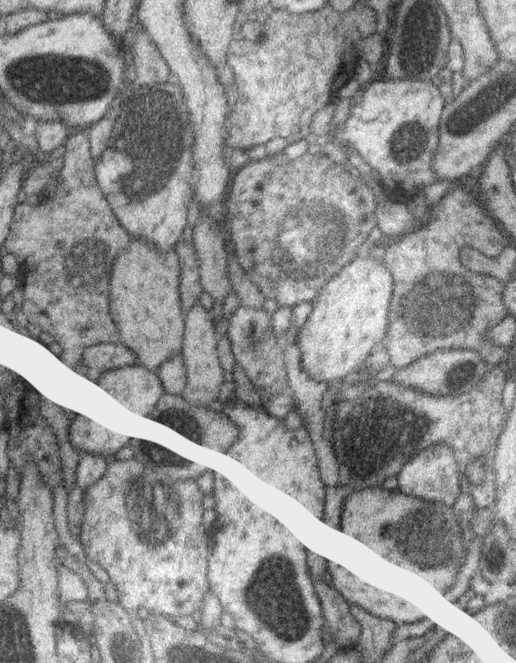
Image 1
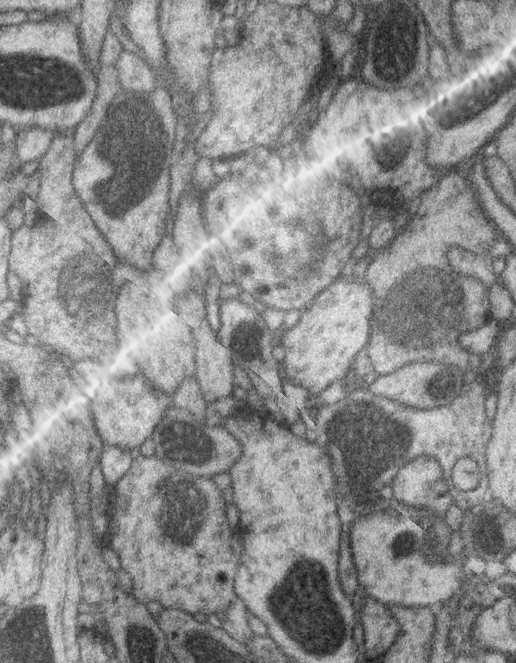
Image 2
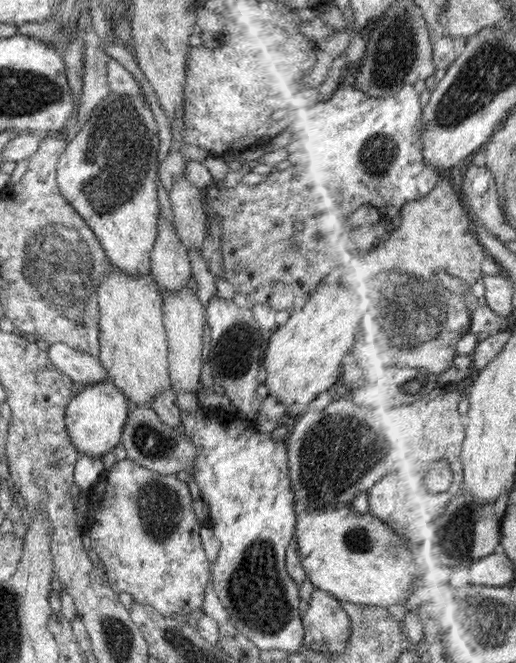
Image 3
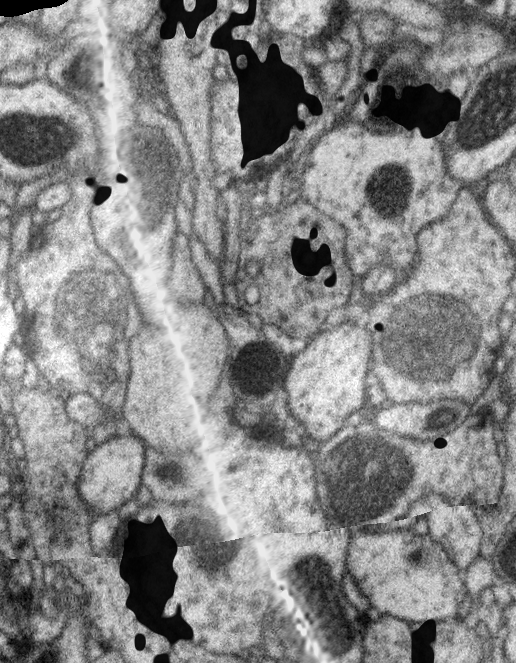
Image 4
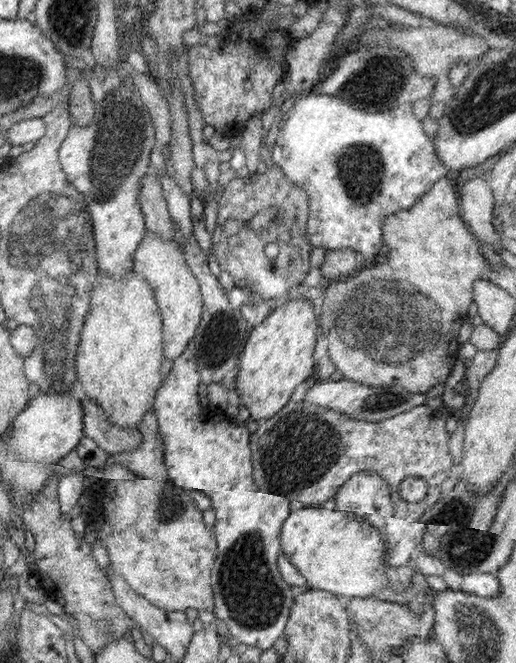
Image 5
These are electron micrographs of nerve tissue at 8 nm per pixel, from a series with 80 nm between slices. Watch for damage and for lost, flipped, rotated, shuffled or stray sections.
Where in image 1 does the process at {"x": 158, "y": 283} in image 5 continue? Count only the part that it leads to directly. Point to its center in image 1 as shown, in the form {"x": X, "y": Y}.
{"x": 206, "y": 377}

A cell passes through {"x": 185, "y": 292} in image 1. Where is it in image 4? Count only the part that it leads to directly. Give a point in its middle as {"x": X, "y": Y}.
{"x": 188, "y": 287}

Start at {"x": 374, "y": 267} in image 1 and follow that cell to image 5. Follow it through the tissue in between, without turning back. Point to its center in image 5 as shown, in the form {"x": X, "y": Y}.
{"x": 277, "y": 357}

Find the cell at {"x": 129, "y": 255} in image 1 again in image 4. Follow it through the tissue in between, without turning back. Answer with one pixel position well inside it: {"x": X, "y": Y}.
{"x": 166, "y": 404}

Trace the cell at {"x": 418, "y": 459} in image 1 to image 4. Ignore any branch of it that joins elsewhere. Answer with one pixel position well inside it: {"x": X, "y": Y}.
{"x": 451, "y": 521}

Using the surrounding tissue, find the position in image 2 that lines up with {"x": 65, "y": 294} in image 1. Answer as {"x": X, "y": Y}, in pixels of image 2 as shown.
{"x": 66, "y": 313}

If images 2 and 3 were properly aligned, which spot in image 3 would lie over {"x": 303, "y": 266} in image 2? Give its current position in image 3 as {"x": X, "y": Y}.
{"x": 296, "y": 259}

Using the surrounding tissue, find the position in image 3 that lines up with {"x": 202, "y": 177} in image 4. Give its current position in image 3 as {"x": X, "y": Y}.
{"x": 176, "y": 146}

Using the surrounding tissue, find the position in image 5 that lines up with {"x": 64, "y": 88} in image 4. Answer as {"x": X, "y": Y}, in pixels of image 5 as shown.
{"x": 49, "y": 28}

